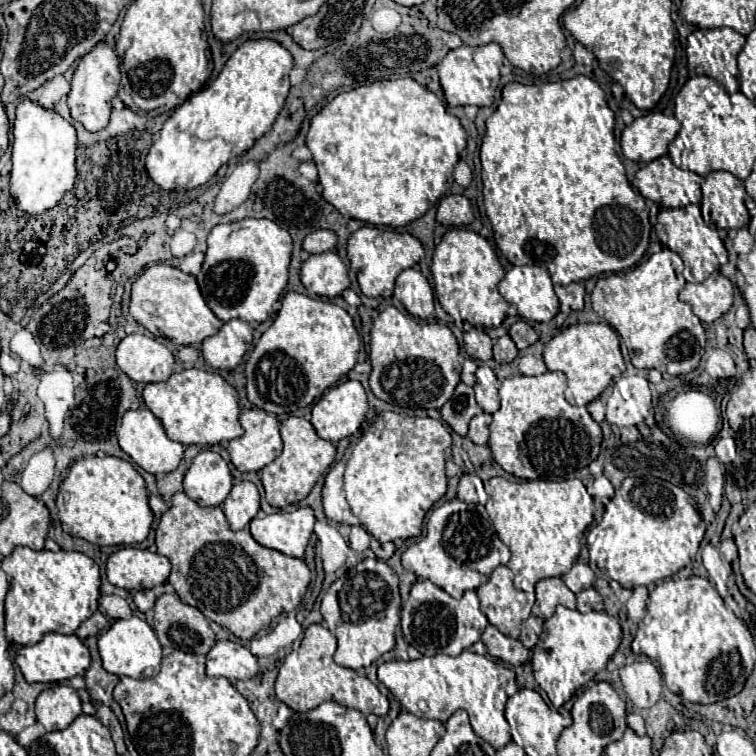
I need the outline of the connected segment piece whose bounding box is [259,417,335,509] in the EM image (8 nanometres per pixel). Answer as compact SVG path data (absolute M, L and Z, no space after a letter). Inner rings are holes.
M287 417L281 423L281 437L283 437L283 451L281 455L261 469L261 483L265 487L265 497L271 507L285 509L293 503L303 501L311 487L315 485L317 477L323 475L329 465L335 461L335 445L321 439L313 425L303 417Z

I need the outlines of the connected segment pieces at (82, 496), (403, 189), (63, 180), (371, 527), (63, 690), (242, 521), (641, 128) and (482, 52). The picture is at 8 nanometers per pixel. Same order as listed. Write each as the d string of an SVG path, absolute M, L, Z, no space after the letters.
M105 455L83 457L69 467L67 479L57 493L59 521L65 533L97 545L135 545L151 529L153 513L147 503L143 477L129 461Z
M405 77L405 79L385 79L385 81L377 81L371 85L361 85L355 87L351 91L343 91L339 93L331 103L327 103L315 117L311 117L309 123L309 133L307 133L307 147L313 153L315 165L319 169L319 183L323 187L323 199L327 203L331 203L335 209L339 209L339 213L343 217L351 217L351 219L359 219L359 221L367 221L373 225L385 225L385 227L401 227L407 225L419 217L423 217L427 213L427 209L431 205L435 205L453 185L453 167L457 163L457 159L461 157L461 151L465 149L467 143L467 133L463 129L463 125L459 123L459 119L455 115L451 115L445 107L445 103L427 87L419 85L413 77Z
M23 99L17 105L17 117L13 121L13 169L11 169L11 195L17 207L25 213L39 215L45 209L57 205L57 201L73 189L75 183L75 159L77 159L77 135L75 127L65 121L55 109L47 109L37 101Z
M383 411L377 419L363 429L363 435L353 443L345 457L335 463L323 485L323 507L325 515L337 523L361 525L379 541L397 541L421 535L425 513L445 495L445 449L451 445L451 435L441 421L431 417L409 417L393 411Z
M55 685L45 689L35 701L37 721L47 731L65 729L81 715L81 699L77 691L69 685Z
M251 481L235 483L231 493L227 495L227 499L223 503L223 511L225 511L225 517L227 517L233 531L249 527L251 519L259 511L259 491L257 491L257 487Z
M645 113L627 125L621 133L623 157L649 163L667 153L667 145L679 133L679 121L673 115L663 113Z
M487 43L487 45L481 45L481 47L461 45L457 49L451 49L437 67L447 103L449 105L489 107L493 103L495 91L499 87L501 63L503 63L503 51L497 43Z

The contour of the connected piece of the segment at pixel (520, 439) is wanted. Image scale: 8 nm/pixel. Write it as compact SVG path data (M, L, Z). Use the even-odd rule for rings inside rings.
M545 371L537 377L515 375L501 381L501 409L493 415L489 447L493 459L507 473L521 479L563 481L599 455L601 427L585 407L575 407L565 401L565 387L565 375L559 371Z

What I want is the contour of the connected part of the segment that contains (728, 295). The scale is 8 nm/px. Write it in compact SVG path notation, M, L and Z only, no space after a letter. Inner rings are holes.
M715 271L703 283L687 283L679 297L691 305L693 313L703 323L713 323L731 309L733 293L735 285L729 281L729 277Z

